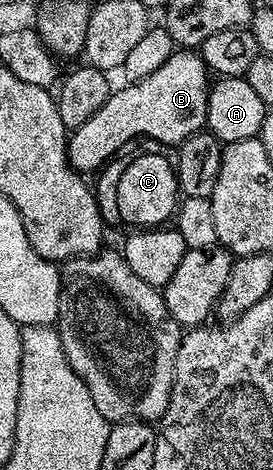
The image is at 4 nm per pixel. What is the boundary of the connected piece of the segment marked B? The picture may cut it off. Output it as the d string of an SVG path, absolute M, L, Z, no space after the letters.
M176 49L175 53L169 56L169 60L165 60L165 64L161 64L161 68L157 68L157 72L153 72L153 76L145 76L145 80L140 82L123 84L120 90L118 87L107 97L105 104L101 104L101 108L97 108L97 112L93 112L93 116L89 116L89 120L85 120L85 124L81 124L81 128L70 131L67 139L67 158L76 170L80 172L93 170L92 172L95 172L108 159L119 154L124 144L137 137L151 137L155 144L184 142L189 136L200 133L206 127L208 89L209 71L203 59L190 49Z

